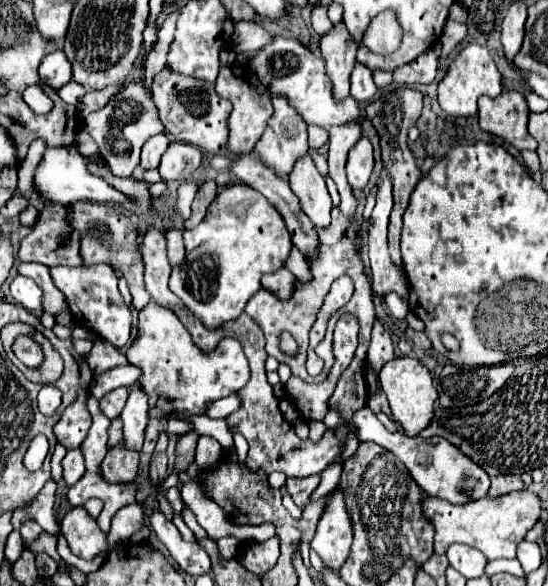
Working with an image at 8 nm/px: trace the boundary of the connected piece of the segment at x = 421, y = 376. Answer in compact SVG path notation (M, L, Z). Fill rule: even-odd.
M394 358L388 364L384 364L378 380L380 380L380 388L388 396L394 420L402 426L402 430L408 438L418 436L426 426L430 426L430 422L434 418L434 410L436 410L434 404L438 400L438 392L432 384L432 376L430 376L428 368L422 362L418 362L414 358Z

